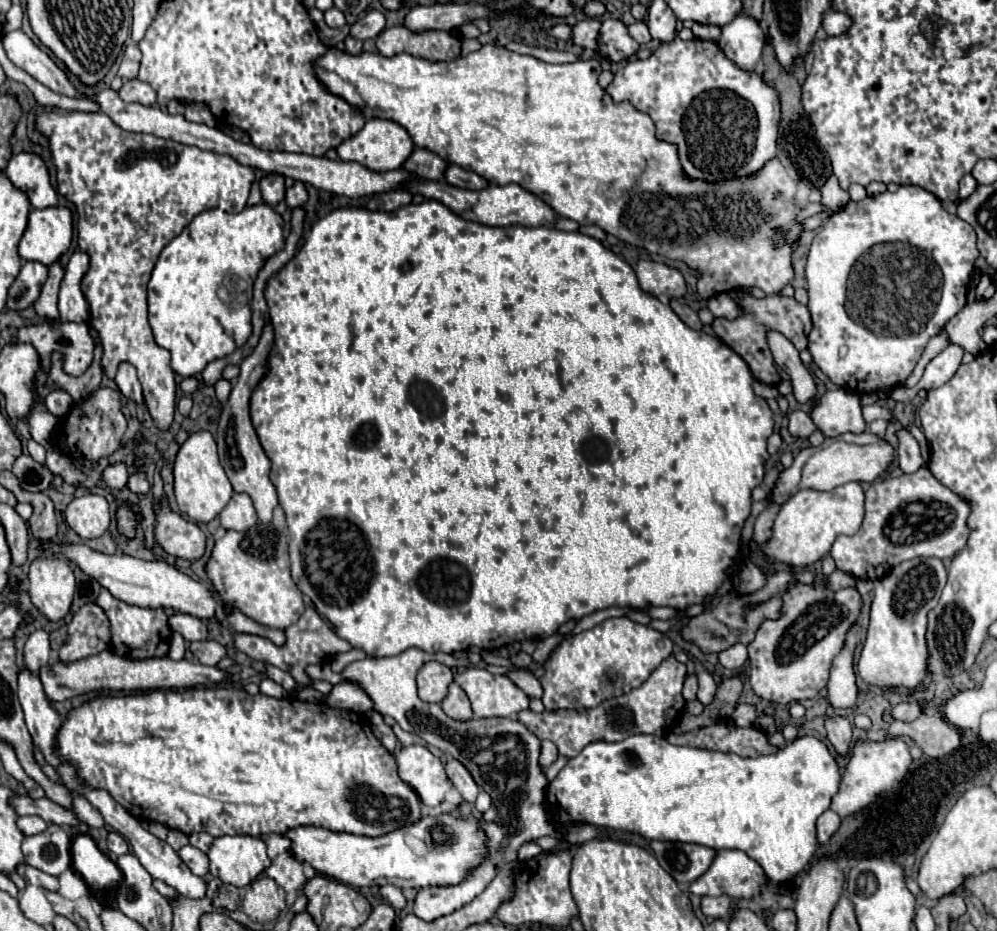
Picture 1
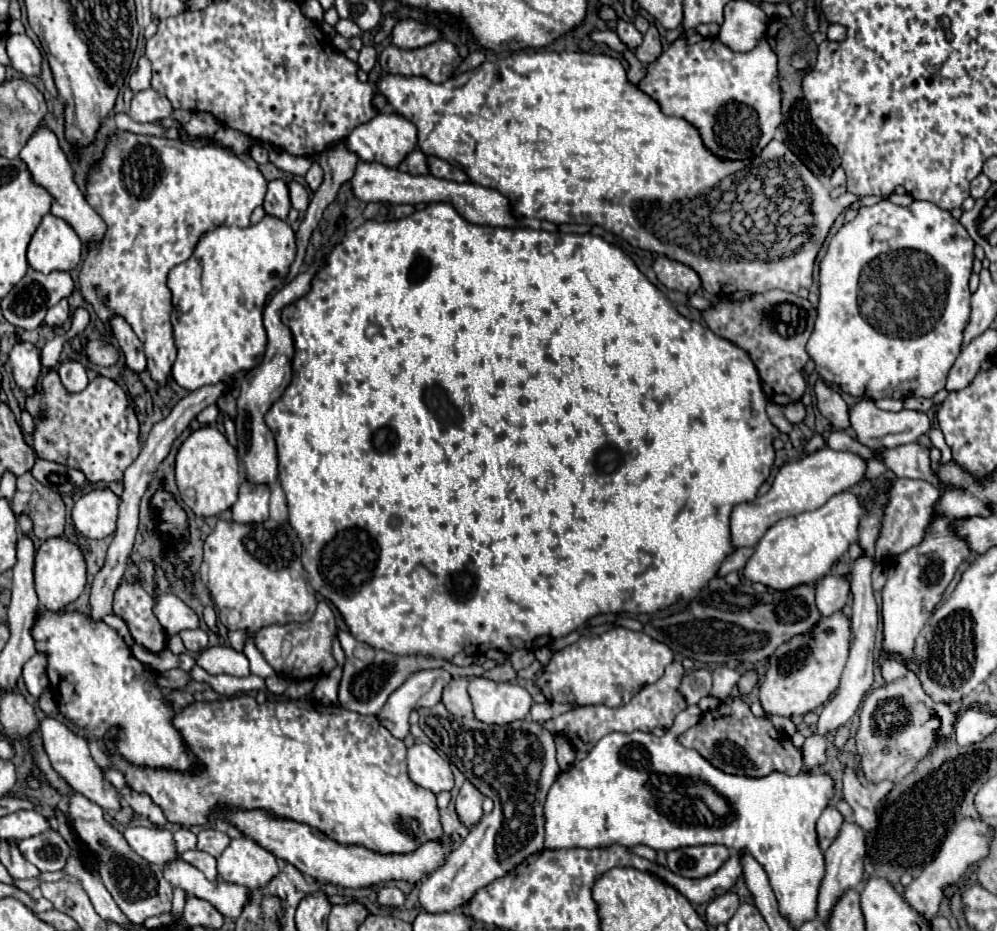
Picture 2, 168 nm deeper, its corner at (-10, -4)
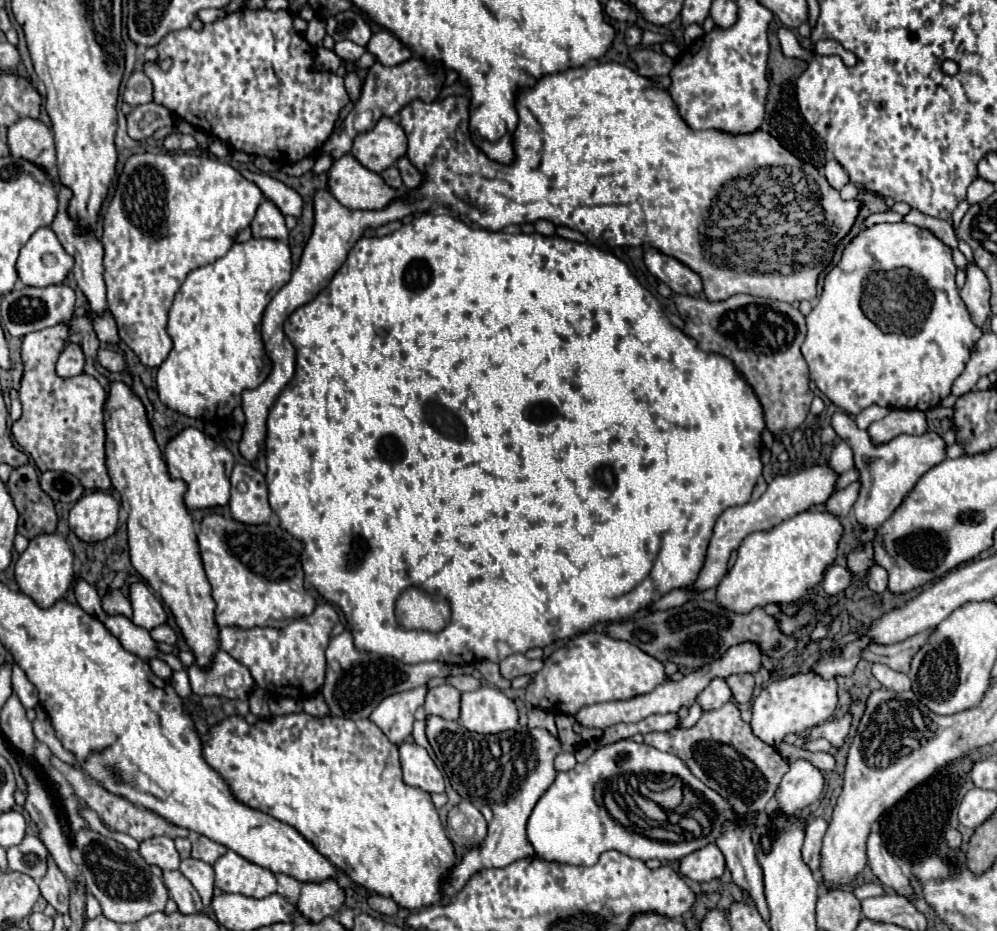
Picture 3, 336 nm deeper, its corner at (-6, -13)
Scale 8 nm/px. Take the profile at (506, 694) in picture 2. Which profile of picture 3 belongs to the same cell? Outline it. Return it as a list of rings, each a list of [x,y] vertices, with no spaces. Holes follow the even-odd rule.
[[[478,688],[462,694],[460,720],[464,728],[478,734],[498,734],[518,724],[518,708],[498,688]]]

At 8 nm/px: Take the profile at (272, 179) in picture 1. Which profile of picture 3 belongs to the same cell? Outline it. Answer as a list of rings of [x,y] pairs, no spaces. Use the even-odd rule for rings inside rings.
[[[264,200],[252,220],[252,236],[260,238],[274,238],[274,240],[288,240],[288,228],[284,224],[282,212],[270,202]]]

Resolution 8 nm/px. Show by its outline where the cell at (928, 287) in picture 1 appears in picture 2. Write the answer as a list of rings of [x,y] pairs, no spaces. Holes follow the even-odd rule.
[[[880,201],[872,207],[860,207],[854,221],[844,223],[838,233],[832,237],[828,251],[824,259],[820,261],[820,303],[818,303],[818,319],[816,327],[812,331],[812,337],[806,345],[808,355],[816,363],[818,375],[826,383],[836,383],[844,393],[850,393],[856,399],[908,399],[908,397],[932,397],[940,389],[944,389],[946,375],[954,363],[954,359],[960,353],[962,343],[962,331],[970,317],[970,289],[968,281],[972,275],[972,263],[974,263],[974,241],[968,235],[968,231],[962,227],[958,219],[950,215],[950,211],[944,211],[928,201],[912,201],[908,207],[894,205],[890,201]]]

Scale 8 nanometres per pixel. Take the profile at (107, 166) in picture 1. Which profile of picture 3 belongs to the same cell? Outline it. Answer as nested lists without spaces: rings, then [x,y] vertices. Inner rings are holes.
[[[142,152],[128,158],[104,218],[104,282],[108,308],[118,324],[118,334],[144,366],[160,366],[172,350],[166,322],[174,294],[184,282],[184,276],[224,256],[224,252],[228,252],[228,248],[234,244],[238,232],[250,226],[262,200],[264,196],[254,182],[246,180],[230,164],[204,154]]]

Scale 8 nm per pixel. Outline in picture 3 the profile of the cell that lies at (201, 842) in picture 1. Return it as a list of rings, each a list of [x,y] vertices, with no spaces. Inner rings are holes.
[[[198,836],[192,842],[192,858],[198,858],[206,864],[214,864],[224,852],[226,852],[226,848],[222,844],[216,844],[206,836]]]

